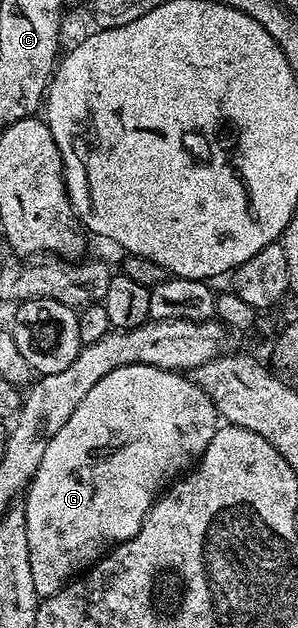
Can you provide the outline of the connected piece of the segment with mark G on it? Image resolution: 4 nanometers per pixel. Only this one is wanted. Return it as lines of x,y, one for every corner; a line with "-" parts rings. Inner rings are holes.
128,365
103,375
103,379
99,379
99,383
95,383
95,387
87,391
87,396
81,400
79,407
75,407
71,419
67,419
67,423
63,423
63,427
59,427
59,431
55,431
55,435
47,443
47,451
43,451
43,463
39,463
39,471
35,471
33,480
30,481
23,497
27,515
27,547
31,547
31,579
35,582
38,598
44,599
55,595
64,585
69,584
78,575
84,574
114,545
130,541
141,530
143,519
149,514
149,508
155,504
158,497
162,496
166,486
178,480
190,466
201,460
217,428
219,428
217,408
213,406
209,396
184,372
150,365

